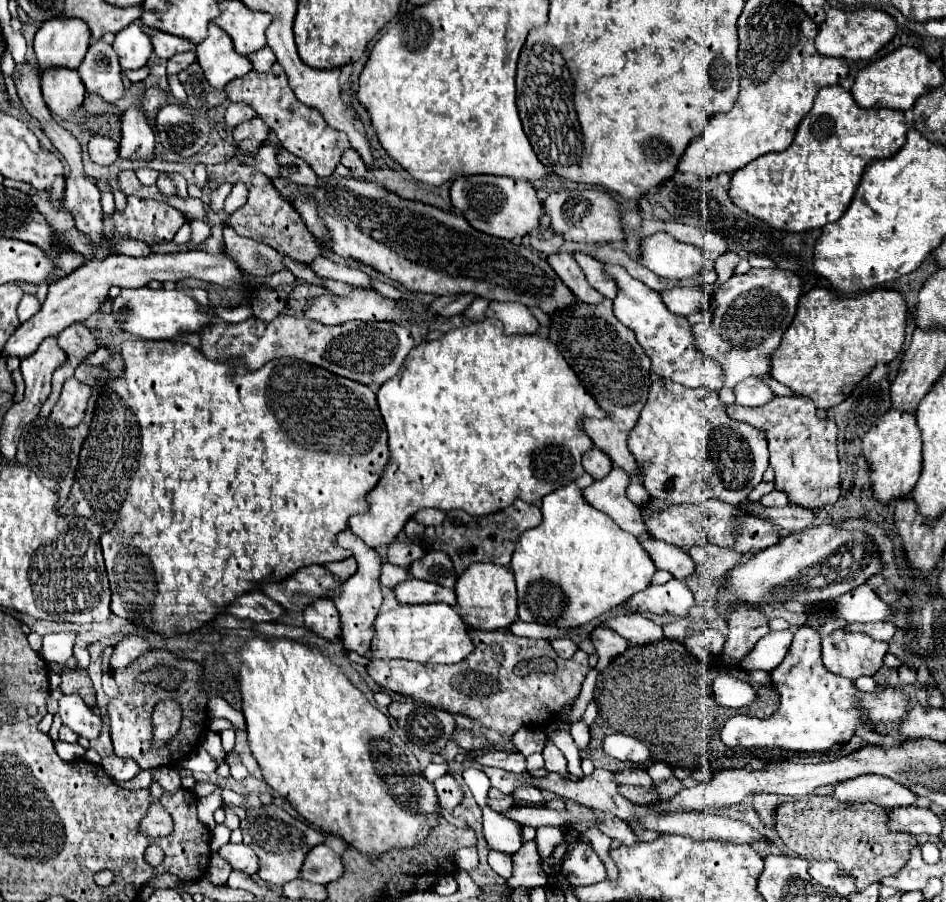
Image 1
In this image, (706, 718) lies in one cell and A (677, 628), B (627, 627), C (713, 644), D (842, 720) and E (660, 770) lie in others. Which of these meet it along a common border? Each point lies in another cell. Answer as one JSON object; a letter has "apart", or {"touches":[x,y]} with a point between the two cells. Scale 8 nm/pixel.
{"A":{"touches":[674,639]},"B":{"touches":[647,643]},"C":{"touches":[691,652]},"D":{"touches":[757,717]},"E":{"touches":[663,763]}}

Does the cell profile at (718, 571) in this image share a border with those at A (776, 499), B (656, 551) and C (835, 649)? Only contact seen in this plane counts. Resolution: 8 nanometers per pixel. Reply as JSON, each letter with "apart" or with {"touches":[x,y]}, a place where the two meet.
{"A":"apart","B":{"touches":[693,565]},"C":"apart"}

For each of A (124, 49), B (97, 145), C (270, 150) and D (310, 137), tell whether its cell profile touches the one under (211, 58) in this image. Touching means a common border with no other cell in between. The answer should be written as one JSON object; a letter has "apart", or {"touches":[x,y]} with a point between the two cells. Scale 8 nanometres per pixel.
{"A":"apart","B":"apart","C":"apart","D":{"touches":[235,78]}}

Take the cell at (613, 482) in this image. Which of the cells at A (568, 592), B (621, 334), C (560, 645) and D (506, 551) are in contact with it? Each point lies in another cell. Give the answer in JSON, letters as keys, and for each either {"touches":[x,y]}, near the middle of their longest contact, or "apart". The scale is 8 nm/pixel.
{"A":{"touches":[607,515]},"B":{"touches":[622,469]},"C":"apart","D":"apart"}

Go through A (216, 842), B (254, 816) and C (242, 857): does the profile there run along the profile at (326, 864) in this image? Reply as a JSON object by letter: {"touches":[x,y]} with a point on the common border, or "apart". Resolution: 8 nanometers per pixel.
{"A":"apart","B":{"touches":[308,853]},"C":"apart"}

